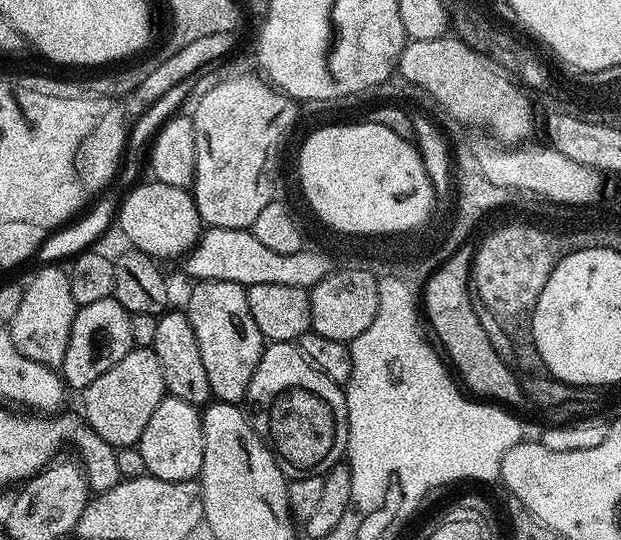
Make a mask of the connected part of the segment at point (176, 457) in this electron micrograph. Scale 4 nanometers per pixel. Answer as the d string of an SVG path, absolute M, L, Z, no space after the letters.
M167 395L156 406L138 447L149 475L168 481L194 480L203 466L203 428L199 409Z

